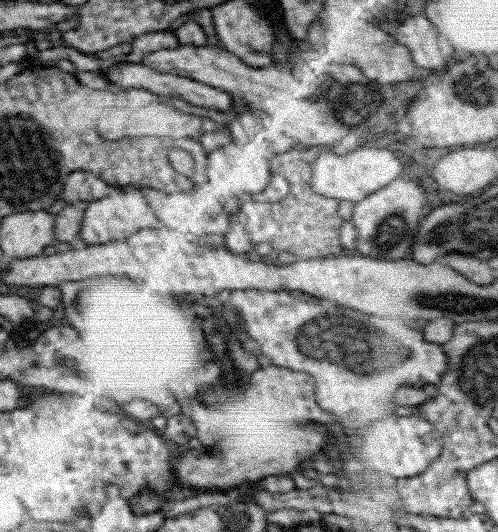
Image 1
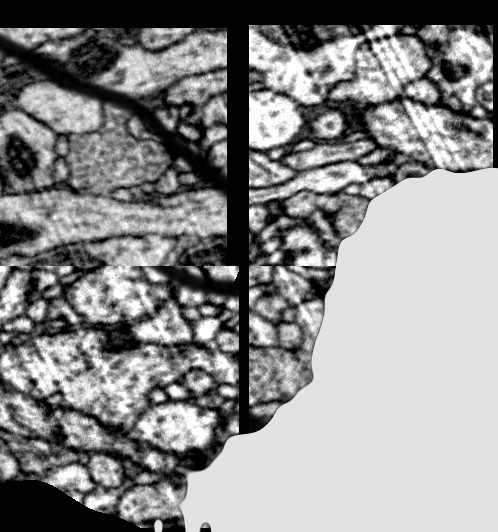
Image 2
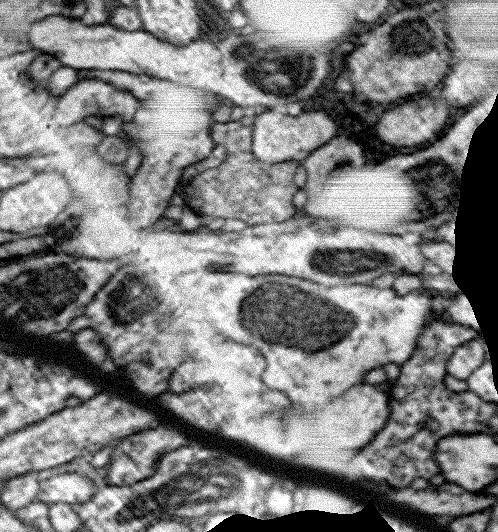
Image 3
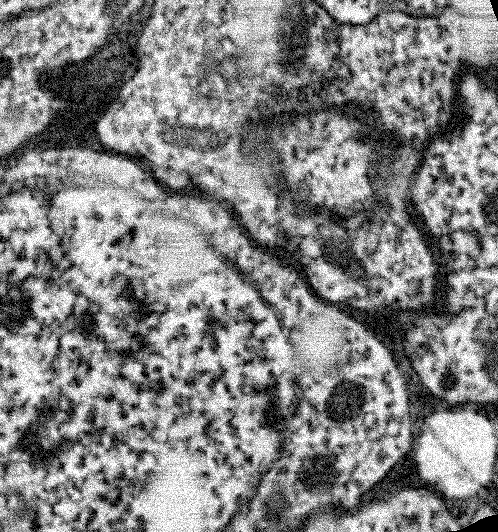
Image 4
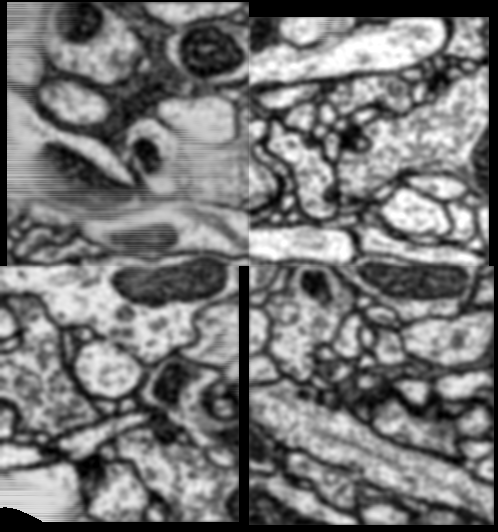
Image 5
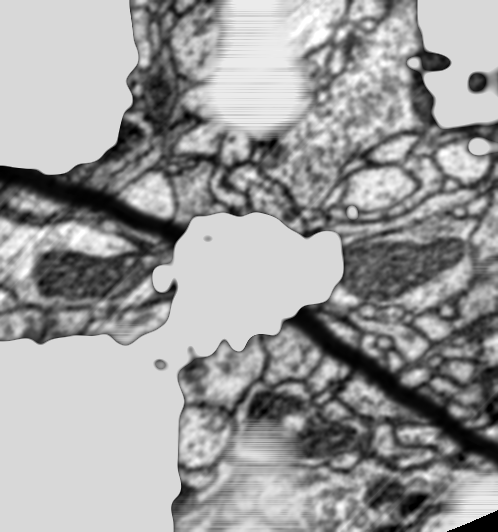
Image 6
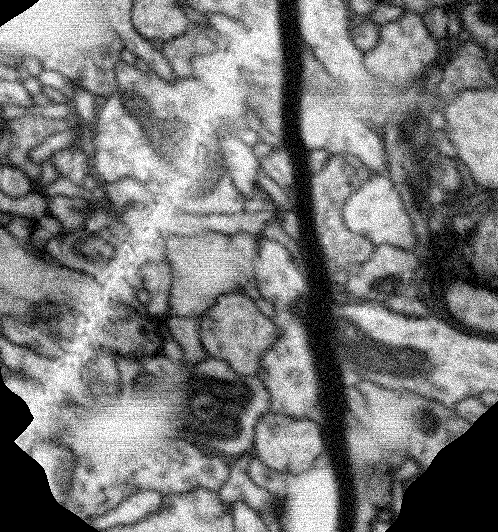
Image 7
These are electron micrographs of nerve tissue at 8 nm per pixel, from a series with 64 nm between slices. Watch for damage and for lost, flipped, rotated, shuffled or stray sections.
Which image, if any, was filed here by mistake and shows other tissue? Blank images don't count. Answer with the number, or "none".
4

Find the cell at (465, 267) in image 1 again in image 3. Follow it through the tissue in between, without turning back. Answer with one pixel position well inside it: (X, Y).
(438, 253)

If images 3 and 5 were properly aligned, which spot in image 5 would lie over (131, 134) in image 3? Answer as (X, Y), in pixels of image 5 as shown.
(338, 131)

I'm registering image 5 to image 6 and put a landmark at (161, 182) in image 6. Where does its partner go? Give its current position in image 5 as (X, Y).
(232, 107)

